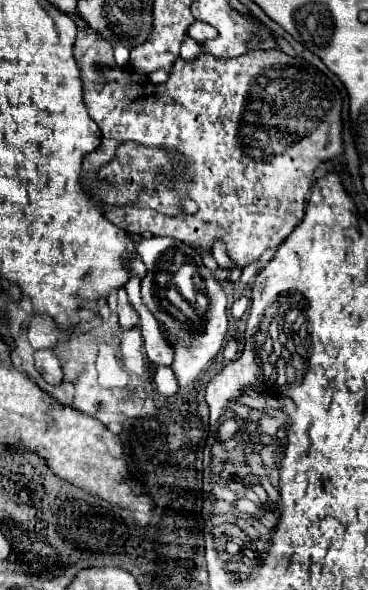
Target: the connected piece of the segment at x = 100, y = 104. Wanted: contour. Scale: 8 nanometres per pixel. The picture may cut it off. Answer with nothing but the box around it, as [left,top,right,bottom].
[79,37,343,267]

